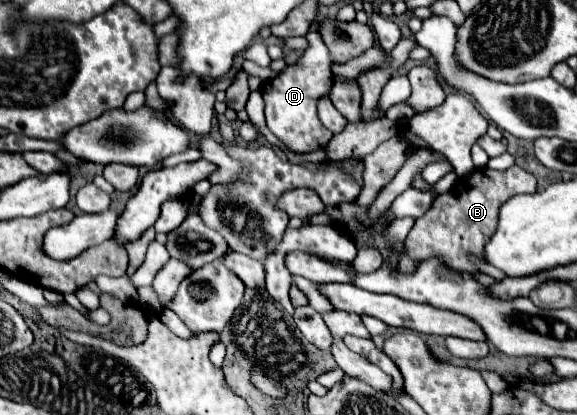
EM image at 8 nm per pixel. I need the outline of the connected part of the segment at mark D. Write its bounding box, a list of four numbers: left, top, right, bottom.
[262,28,332,152]

